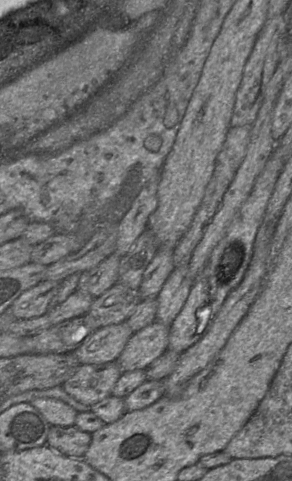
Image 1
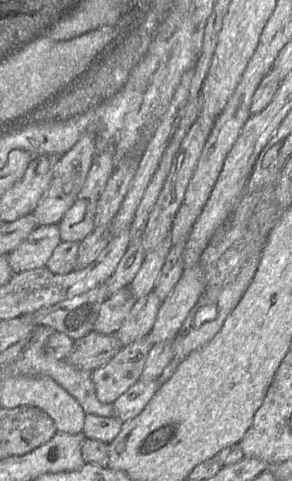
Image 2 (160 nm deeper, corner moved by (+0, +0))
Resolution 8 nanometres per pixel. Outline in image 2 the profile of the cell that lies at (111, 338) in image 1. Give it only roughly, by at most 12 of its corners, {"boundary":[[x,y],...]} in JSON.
{"boundary":[[153,290],[135,301],[115,333],[123,347],[151,331],[161,303]]}

